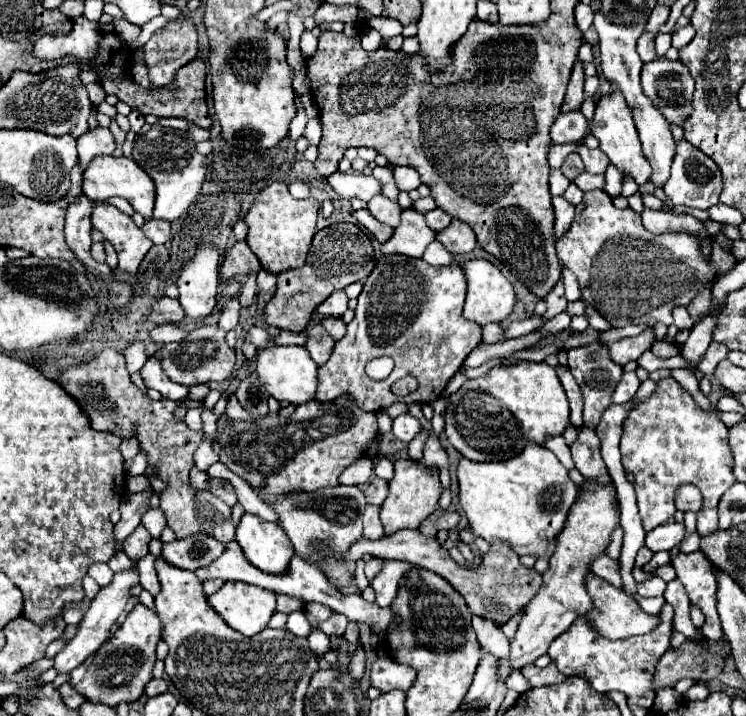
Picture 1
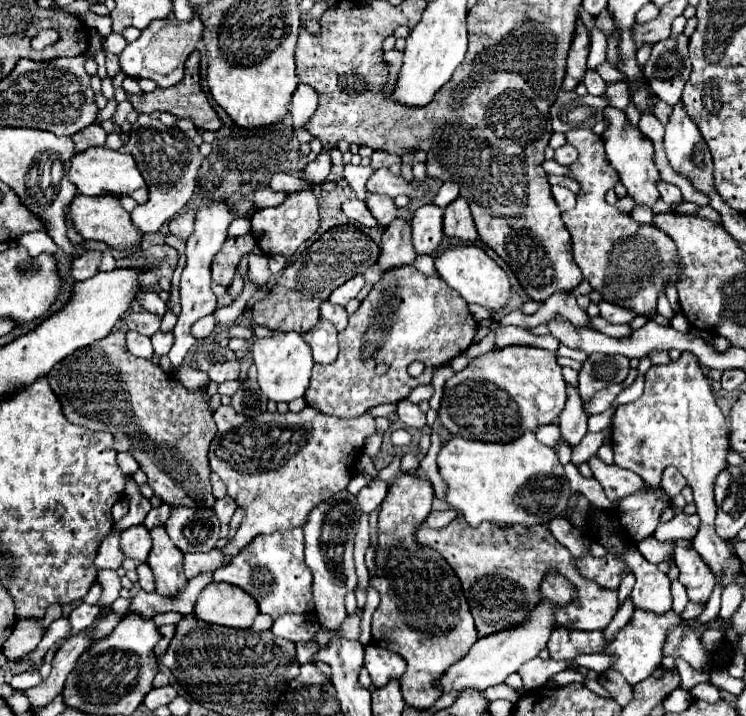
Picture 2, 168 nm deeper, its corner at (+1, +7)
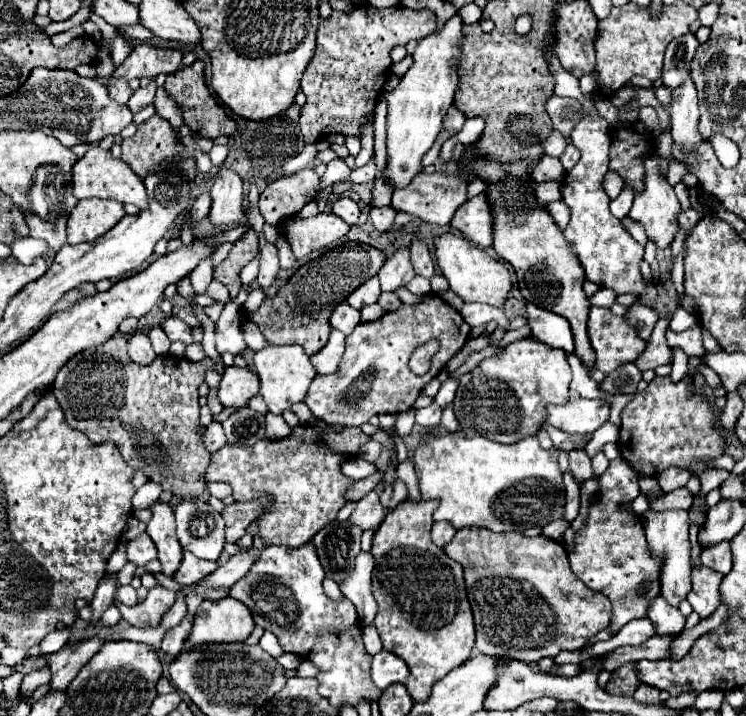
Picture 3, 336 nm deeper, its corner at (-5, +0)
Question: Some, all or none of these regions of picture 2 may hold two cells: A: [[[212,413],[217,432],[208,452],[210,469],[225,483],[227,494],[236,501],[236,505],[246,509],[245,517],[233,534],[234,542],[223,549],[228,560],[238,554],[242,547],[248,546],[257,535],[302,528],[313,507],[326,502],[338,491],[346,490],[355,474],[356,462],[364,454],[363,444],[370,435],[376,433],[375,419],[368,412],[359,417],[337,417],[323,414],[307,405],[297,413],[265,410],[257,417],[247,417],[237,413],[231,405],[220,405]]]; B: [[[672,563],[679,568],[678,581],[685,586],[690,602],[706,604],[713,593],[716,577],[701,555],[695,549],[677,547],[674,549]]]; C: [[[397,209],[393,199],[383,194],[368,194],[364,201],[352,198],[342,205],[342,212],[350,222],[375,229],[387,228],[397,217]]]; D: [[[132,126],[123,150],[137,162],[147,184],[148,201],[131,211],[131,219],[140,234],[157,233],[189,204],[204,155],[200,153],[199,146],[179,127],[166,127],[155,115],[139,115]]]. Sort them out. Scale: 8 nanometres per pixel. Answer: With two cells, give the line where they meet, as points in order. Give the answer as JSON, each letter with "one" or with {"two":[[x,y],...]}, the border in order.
{"A":"one","B":"one","C":{"two":[[364,200],[367,209],[373,215],[379,228]]},"D":"one"}

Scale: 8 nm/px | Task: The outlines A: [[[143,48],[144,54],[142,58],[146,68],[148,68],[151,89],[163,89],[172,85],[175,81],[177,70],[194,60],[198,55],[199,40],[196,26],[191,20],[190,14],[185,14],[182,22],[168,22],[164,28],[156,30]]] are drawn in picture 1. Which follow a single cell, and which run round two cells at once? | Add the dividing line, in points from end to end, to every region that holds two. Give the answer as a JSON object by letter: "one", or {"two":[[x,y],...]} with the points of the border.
{"A":"one"}

